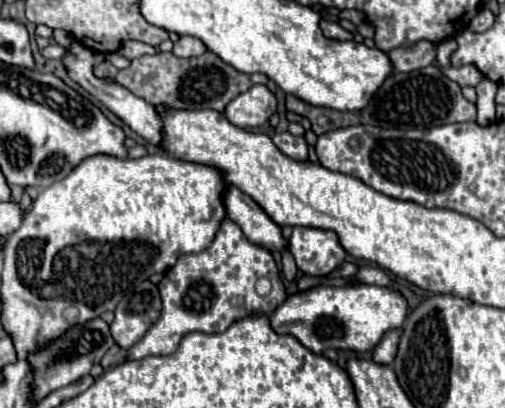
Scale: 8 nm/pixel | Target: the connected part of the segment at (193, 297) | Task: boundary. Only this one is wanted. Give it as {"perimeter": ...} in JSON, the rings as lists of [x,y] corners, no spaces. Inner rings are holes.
{"perimeter":[[[232,220],[222,222],[210,248],[198,254],[180,256],[176,266],[164,274],[158,288],[164,302],[162,314],[150,326],[146,336],[128,350],[130,360],[140,360],[150,354],[174,354],[184,334],[224,332],[232,322],[248,314],[270,314],[286,300],[286,290],[272,254],[252,244]],[[262,276],[272,282],[268,296],[258,296],[254,288],[256,280]]]}

